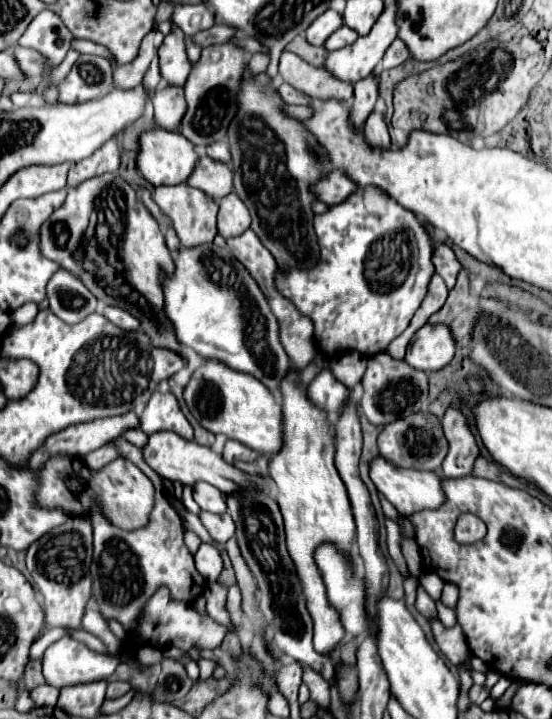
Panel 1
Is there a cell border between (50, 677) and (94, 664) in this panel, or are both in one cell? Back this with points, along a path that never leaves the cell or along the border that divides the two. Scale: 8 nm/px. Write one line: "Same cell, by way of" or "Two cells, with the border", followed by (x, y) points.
Same cell, by way of (51, 667)

